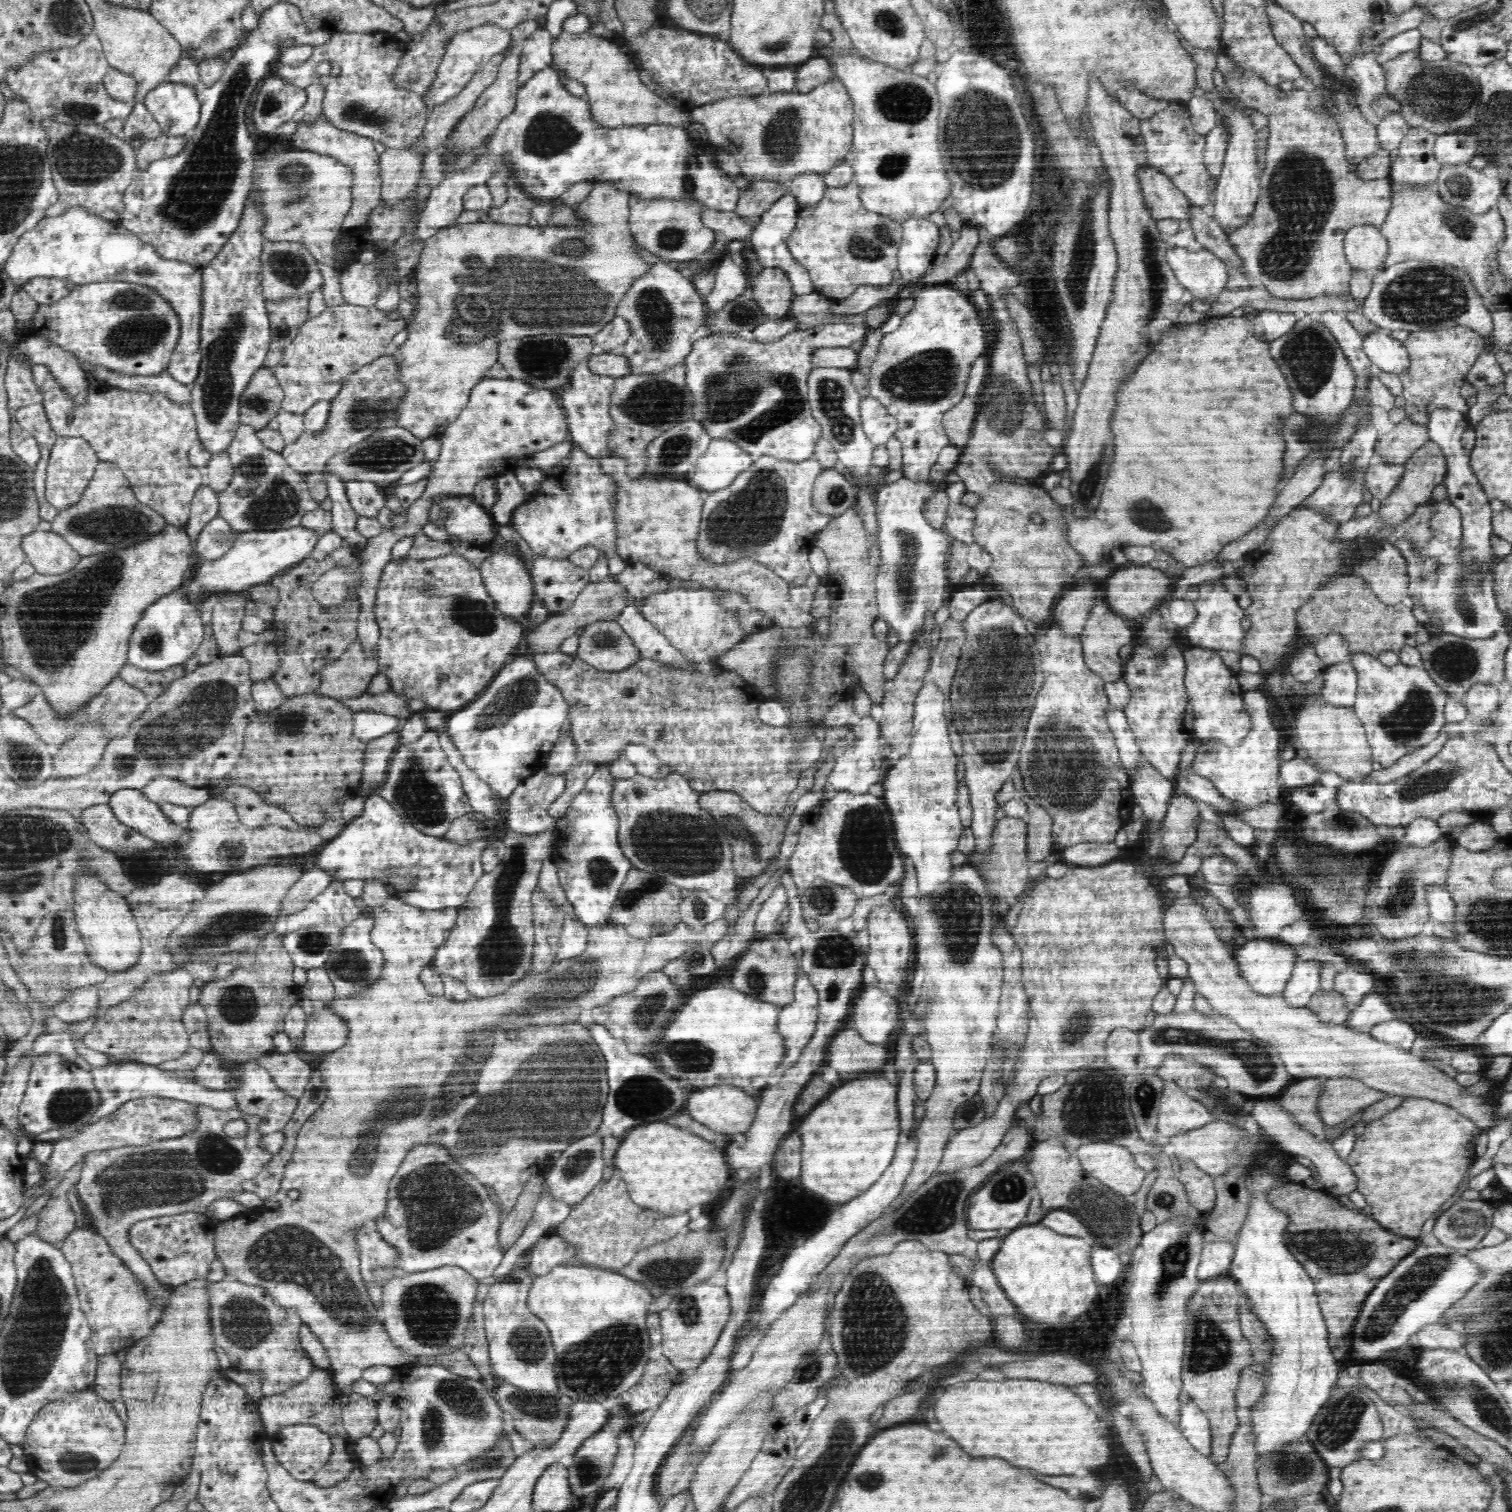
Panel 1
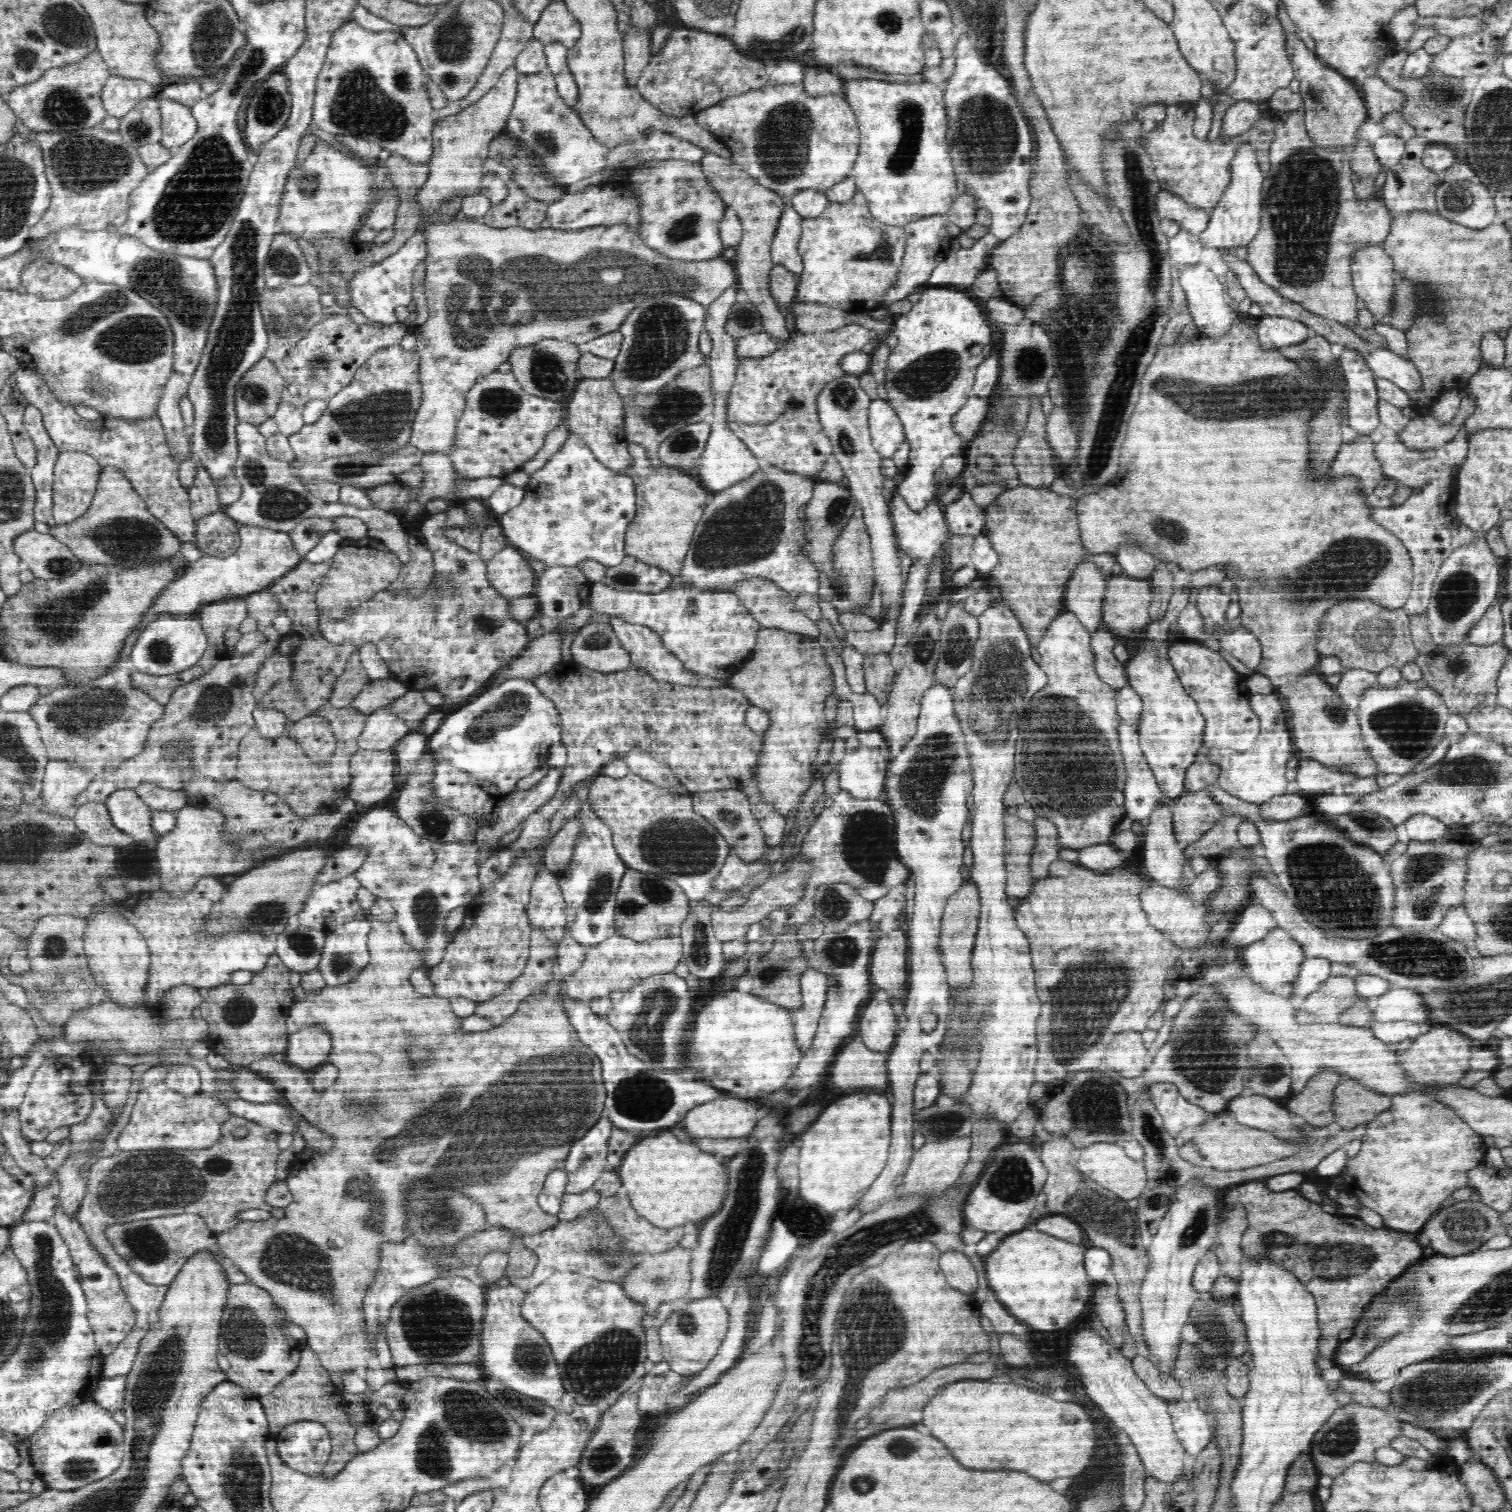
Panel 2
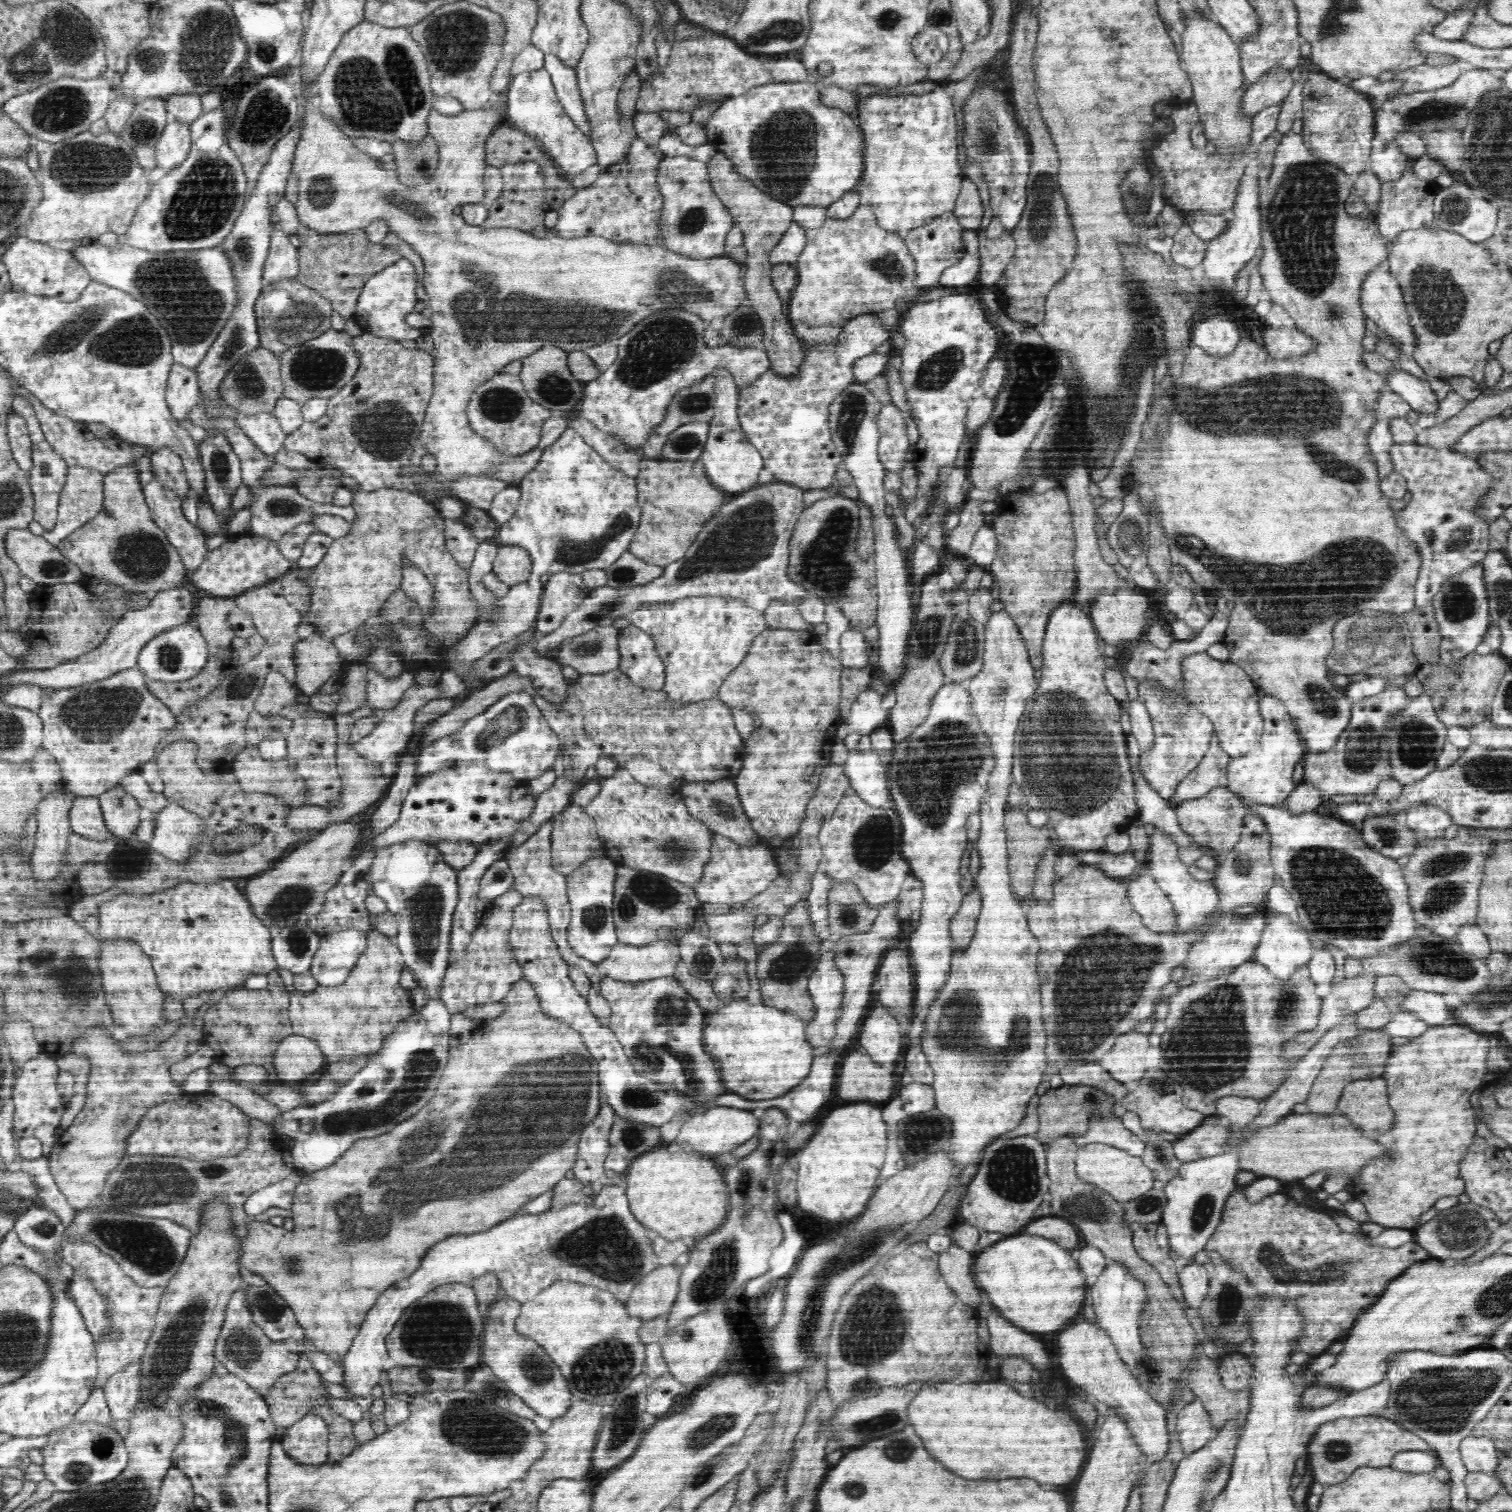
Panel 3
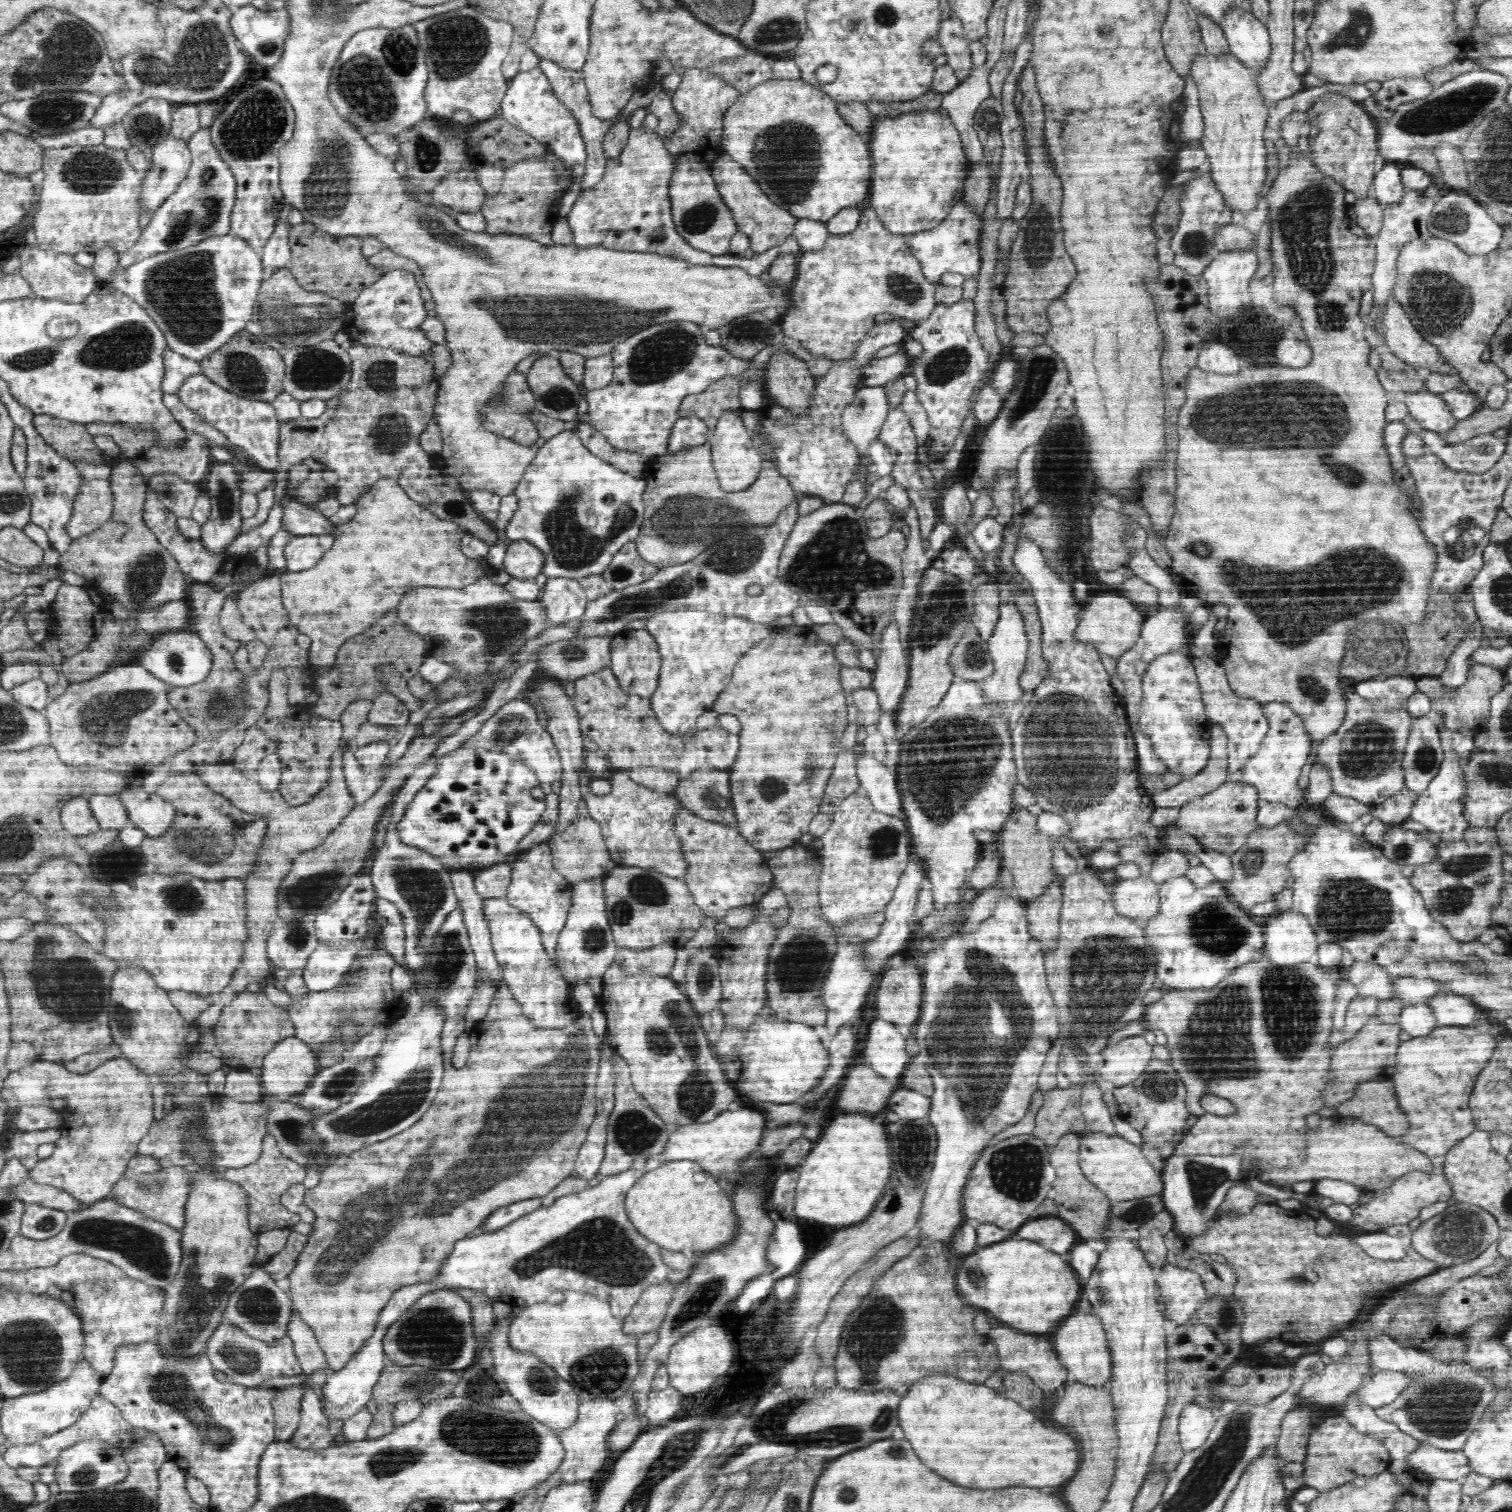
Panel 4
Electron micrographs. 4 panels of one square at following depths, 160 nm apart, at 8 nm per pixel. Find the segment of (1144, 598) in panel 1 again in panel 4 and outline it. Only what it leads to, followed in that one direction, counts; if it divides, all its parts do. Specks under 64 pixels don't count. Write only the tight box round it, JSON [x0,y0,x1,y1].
[1073,592,1146,658]

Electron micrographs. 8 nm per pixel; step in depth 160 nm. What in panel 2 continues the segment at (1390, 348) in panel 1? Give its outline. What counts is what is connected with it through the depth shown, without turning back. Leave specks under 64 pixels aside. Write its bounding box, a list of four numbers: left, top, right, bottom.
[1365,347,1421,393]

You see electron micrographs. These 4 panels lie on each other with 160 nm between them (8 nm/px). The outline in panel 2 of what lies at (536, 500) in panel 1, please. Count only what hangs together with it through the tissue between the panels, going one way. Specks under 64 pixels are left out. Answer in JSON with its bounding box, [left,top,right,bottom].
[500,431,637,569]

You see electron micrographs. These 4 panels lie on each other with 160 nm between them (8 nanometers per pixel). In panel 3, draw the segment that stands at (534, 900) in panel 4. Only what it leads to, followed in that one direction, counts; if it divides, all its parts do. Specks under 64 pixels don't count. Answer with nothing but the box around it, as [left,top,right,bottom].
[505,818,601,990]

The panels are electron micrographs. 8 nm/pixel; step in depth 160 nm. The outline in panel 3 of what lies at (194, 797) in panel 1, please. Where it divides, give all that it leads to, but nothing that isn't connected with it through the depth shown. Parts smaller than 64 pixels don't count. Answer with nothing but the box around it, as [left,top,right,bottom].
[119,772,170,813]

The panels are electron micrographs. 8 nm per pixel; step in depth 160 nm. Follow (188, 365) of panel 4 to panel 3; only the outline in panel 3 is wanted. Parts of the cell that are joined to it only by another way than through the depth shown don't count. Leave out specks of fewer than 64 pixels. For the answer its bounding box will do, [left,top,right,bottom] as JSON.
[165,364,199,424]

